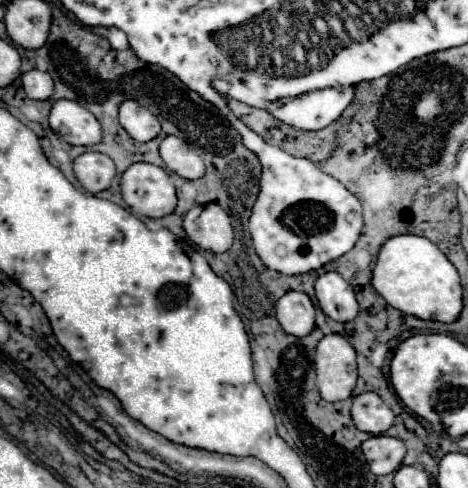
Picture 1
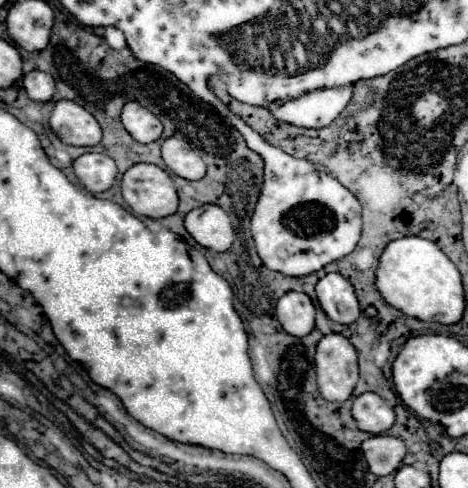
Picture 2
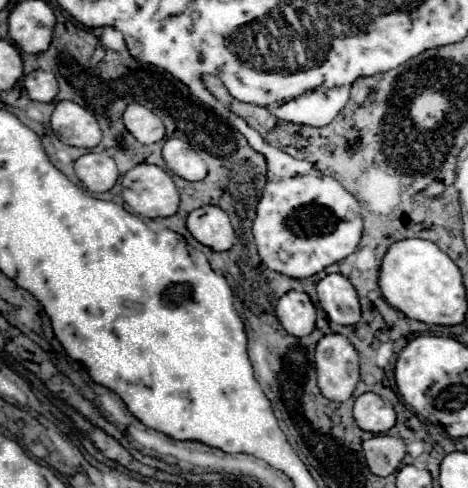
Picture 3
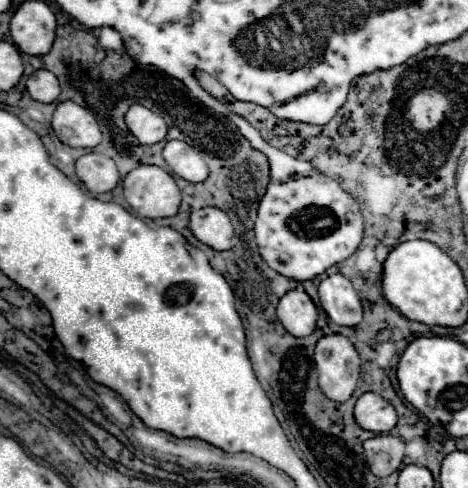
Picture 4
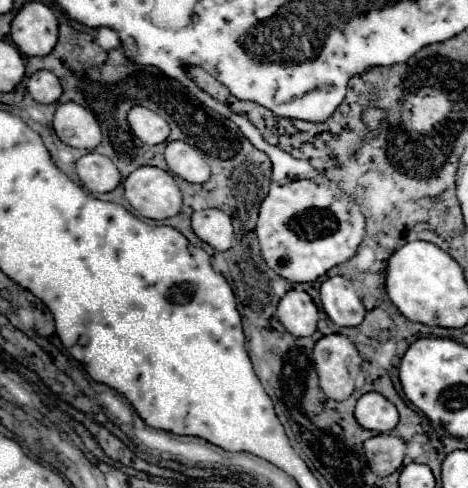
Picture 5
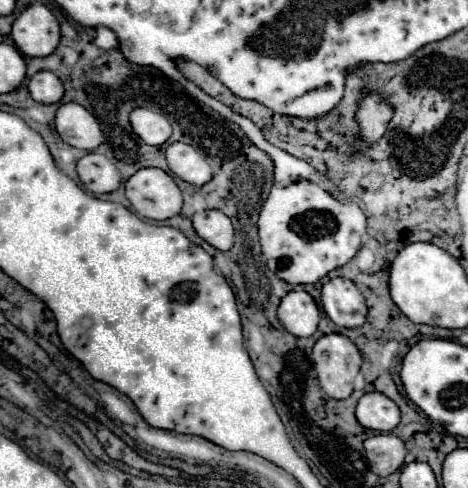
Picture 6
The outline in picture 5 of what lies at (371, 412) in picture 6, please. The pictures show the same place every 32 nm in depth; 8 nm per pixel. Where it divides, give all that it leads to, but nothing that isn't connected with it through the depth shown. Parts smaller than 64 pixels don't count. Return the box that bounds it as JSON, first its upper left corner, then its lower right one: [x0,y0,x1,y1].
[354,392,398,434]

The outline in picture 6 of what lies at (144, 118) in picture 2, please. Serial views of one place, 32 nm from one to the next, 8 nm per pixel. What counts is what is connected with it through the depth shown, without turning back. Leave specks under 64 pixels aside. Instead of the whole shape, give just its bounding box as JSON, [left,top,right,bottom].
[130,108,172,144]

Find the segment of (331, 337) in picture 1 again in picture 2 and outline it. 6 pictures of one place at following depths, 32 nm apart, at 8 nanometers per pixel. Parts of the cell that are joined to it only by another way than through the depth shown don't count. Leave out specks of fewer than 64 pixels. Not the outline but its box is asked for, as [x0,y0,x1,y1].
[314,334,358,400]

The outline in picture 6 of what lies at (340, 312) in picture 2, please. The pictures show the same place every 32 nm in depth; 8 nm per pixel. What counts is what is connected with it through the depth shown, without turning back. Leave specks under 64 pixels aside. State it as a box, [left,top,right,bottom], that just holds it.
[322,278,368,328]

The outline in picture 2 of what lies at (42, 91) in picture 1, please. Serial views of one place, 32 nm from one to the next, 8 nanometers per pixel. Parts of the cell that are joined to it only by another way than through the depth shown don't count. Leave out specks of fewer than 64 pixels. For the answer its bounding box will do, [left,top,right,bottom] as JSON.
[24,70,54,102]

